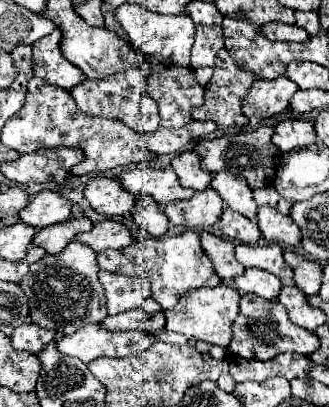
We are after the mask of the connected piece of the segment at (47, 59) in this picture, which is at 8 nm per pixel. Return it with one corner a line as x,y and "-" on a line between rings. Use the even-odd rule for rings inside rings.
55,29
51,35
31,45
33,47
33,73
35,77
41,77
51,85
73,89
75,85
83,83
87,77
79,67
71,65
61,55
59,43
61,43
61,31

